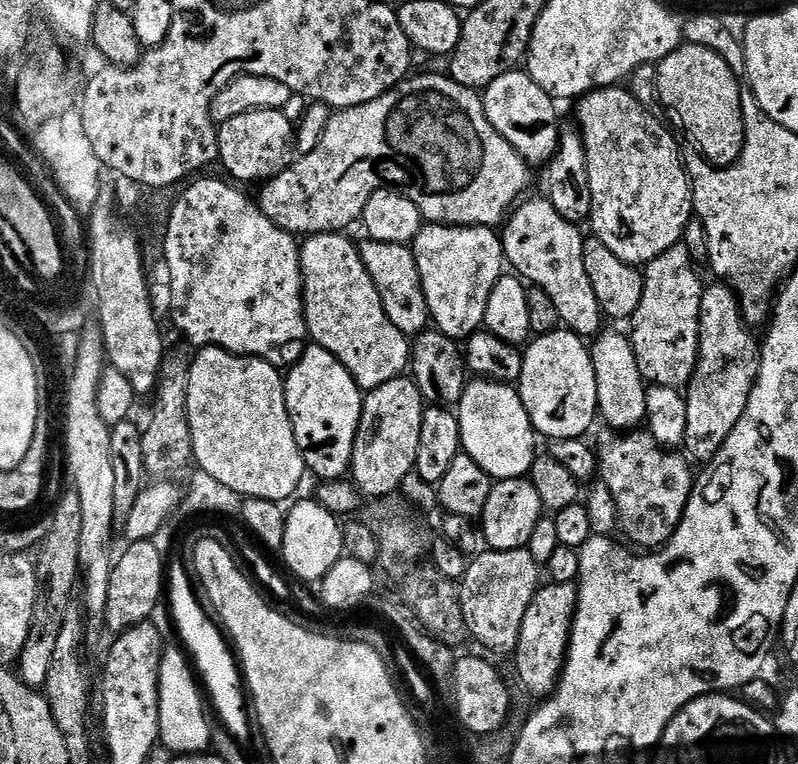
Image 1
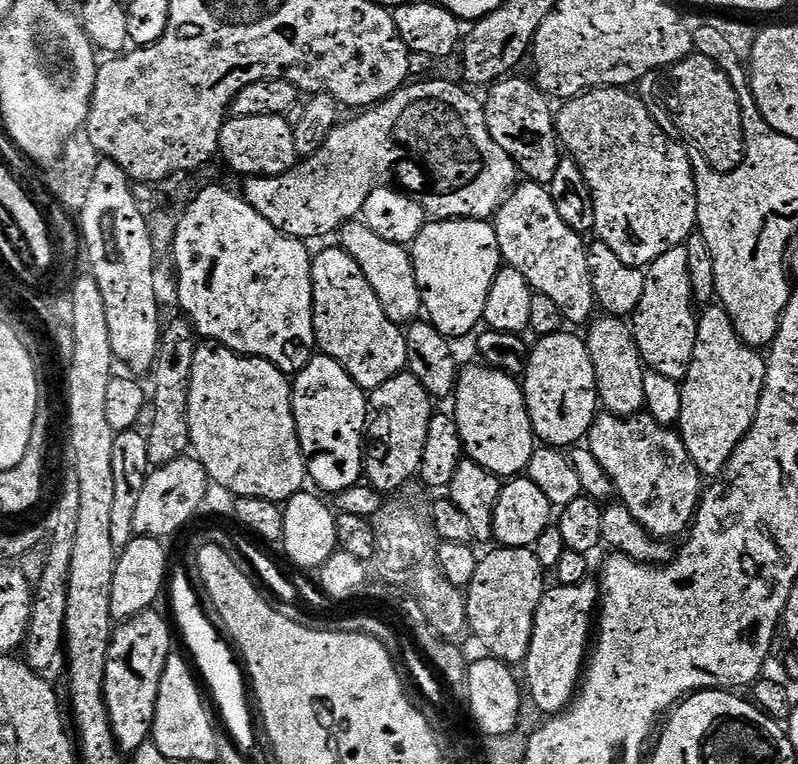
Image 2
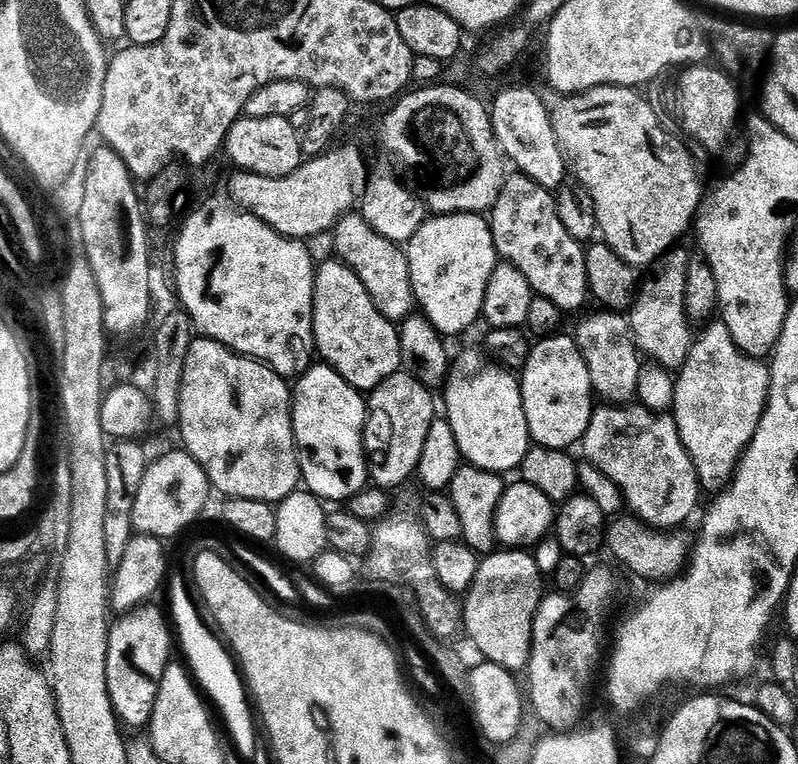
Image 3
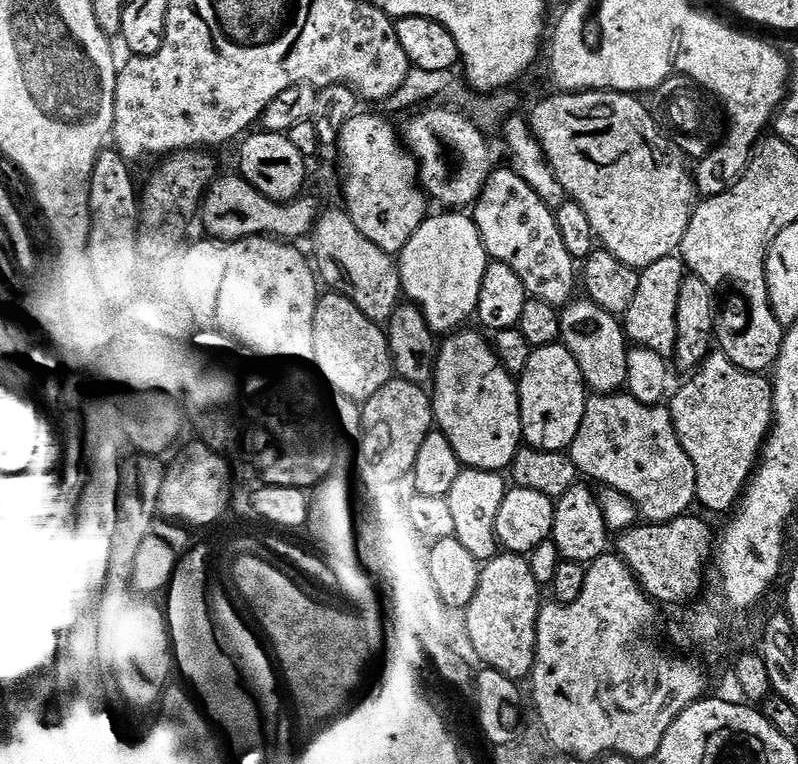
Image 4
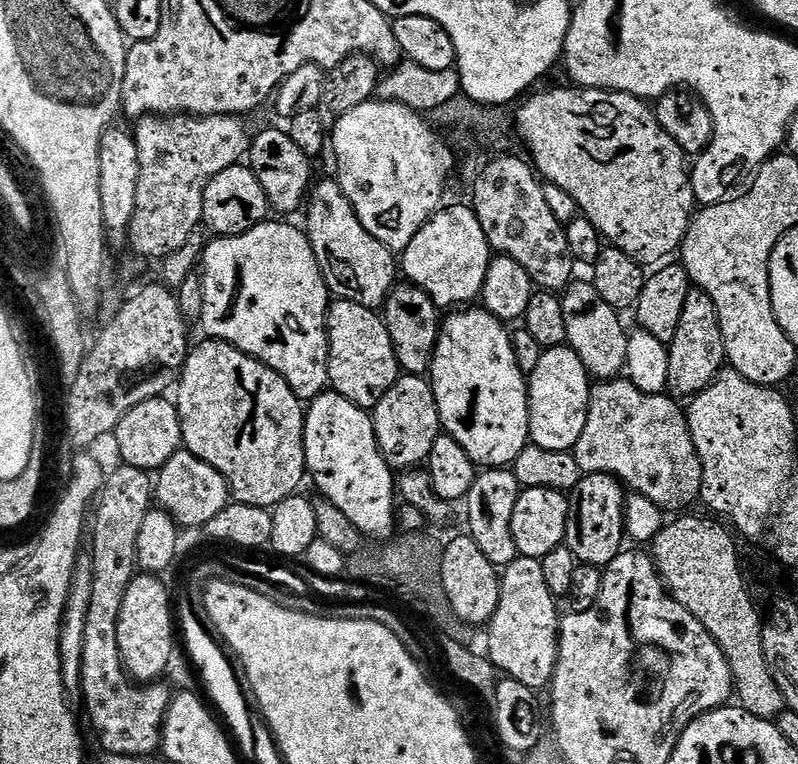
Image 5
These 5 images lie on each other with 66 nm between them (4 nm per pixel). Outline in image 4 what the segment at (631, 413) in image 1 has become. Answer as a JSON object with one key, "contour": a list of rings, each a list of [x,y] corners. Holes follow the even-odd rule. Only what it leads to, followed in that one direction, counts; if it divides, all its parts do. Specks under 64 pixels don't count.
{"contour":[[[587,298],[573,299],[560,313],[560,340],[574,354],[574,362],[584,375],[584,383],[596,394],[616,394],[627,385],[627,358],[630,341],[624,325],[605,308]]]}

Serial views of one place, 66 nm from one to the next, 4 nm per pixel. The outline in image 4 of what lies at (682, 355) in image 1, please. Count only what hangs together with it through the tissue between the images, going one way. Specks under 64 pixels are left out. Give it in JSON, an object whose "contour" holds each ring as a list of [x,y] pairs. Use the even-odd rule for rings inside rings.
{"contour":[[[679,255],[658,258],[650,267],[640,272],[638,291],[630,310],[622,317],[624,333],[633,345],[657,351],[665,358],[671,357],[678,342],[678,296],[686,275],[686,265]]]}

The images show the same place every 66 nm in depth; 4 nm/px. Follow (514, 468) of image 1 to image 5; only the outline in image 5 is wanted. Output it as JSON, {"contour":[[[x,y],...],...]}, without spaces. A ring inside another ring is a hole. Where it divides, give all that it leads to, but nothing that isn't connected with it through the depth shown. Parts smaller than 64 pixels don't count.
{"contour":[[[468,306],[445,315],[430,369],[430,383],[443,431],[460,443],[462,450],[466,450],[466,454],[477,466],[484,468],[512,466],[523,448],[530,443],[528,381],[522,370],[518,370],[518,358],[514,358],[512,338],[509,329],[504,328],[507,327],[497,316],[490,315],[480,306]]]}

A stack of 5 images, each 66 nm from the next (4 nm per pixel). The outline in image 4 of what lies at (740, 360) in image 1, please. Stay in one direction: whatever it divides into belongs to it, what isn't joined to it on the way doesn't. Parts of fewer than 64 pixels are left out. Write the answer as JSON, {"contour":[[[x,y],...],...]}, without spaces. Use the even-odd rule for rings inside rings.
{"contour":[[[719,350],[711,351],[708,357],[706,357],[706,359],[700,363],[699,367],[687,378],[689,378],[689,380],[677,390],[676,397],[673,398],[672,404],[670,403],[670,411],[678,438],[686,450],[690,462],[694,462],[694,466],[696,467],[696,498],[701,505],[704,503],[712,512],[729,511],[728,513],[731,513],[733,509],[737,507],[738,501],[743,497],[762,459],[762,453],[768,434],[772,431],[772,425],[774,423],[774,384],[767,375],[758,372],[747,372],[738,366],[734,366],[734,362],[730,362],[730,358],[726,358],[726,354]]]}

